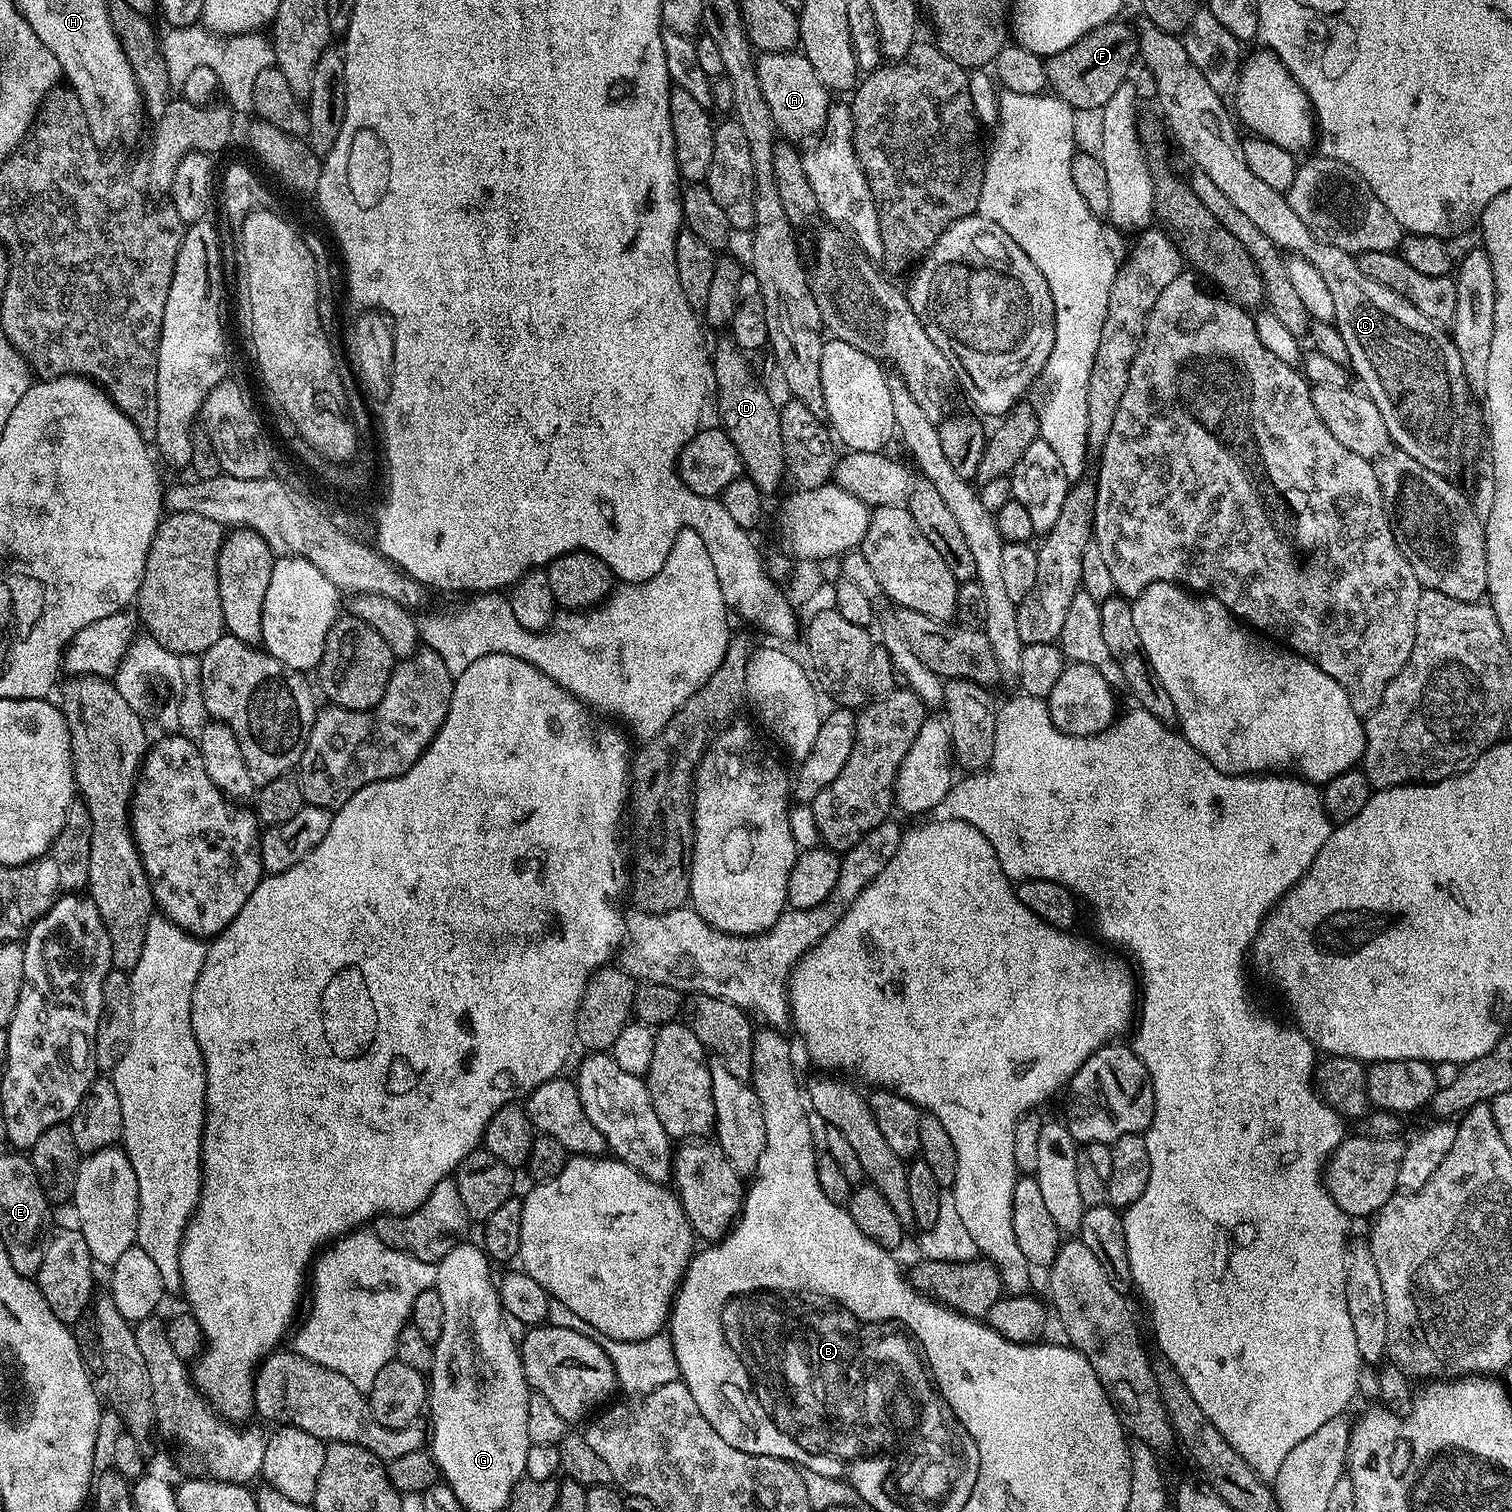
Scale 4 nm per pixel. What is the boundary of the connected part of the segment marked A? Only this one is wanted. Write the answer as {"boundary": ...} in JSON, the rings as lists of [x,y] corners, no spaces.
{"boundary":[[[799,51],[765,52],[755,61],[758,86],[762,88],[762,98],[770,108],[777,133],[784,132],[789,141],[800,142],[803,136],[815,137],[823,133],[828,122],[830,107],[829,89],[814,74],[814,66]]]}

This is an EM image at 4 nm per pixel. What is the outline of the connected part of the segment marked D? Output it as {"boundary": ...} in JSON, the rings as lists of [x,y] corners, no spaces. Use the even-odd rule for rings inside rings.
{"boundary":[[[725,338],[714,344],[710,356],[710,372],[714,377],[714,400],[720,403],[722,429],[734,444],[738,458],[743,464],[747,479],[759,486],[761,493],[776,492],[786,480],[786,465],[782,450],[782,422],[780,408],[772,396],[756,384],[756,376],[748,365],[749,358],[731,339]],[[717,388],[717,392],[716,392]]]}

